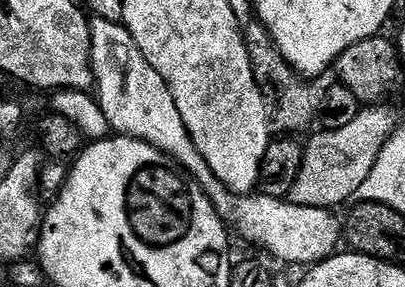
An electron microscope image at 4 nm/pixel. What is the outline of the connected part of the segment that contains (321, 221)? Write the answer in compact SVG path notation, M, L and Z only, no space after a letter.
M92 17L89 23L91 71L95 77L93 94L99 99L101 112L105 112L108 127L116 135L136 138L169 155L172 163L207 194L207 199L211 201L224 226L264 246L273 257L283 262L296 262L302 268L307 268L325 261L340 249L341 222L338 217L335 219L331 215L334 213L330 209L298 206L296 202L270 198L262 192L250 196L234 194L225 184L221 184L221 180L213 176L209 164L205 164L201 152L197 152L185 128L185 120L181 120L181 112L177 112L173 92L169 92L165 80L157 76L153 64L141 56L141 48L137 48L133 36L129 36L127 29L120 23L104 18Z

